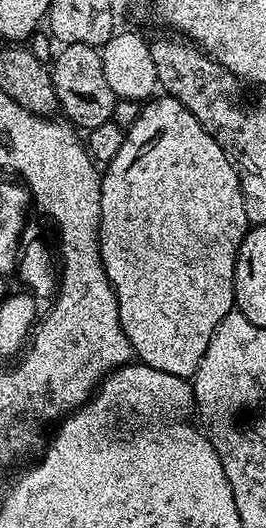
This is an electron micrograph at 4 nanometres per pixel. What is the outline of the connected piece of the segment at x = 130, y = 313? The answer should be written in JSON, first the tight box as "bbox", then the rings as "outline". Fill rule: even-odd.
{"bbox":[100,96,249,377],"outline":[[[153,96],[125,132],[118,155],[100,179],[100,258],[116,292],[122,331],[143,364],[166,371],[166,375],[195,377],[210,335],[220,320],[233,312],[236,256],[249,228],[232,160],[178,99]]]}

